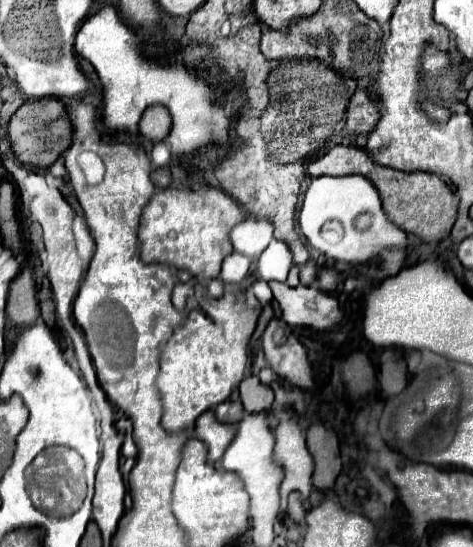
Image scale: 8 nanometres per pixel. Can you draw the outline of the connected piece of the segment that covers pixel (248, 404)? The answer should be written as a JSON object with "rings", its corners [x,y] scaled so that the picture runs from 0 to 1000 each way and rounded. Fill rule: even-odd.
{"rings":[[[543,689],[514,693],[505,704],[505,718],[510,718],[510,737],[522,755],[573,748],[577,718],[560,718],[560,704],[552,704]]]}

